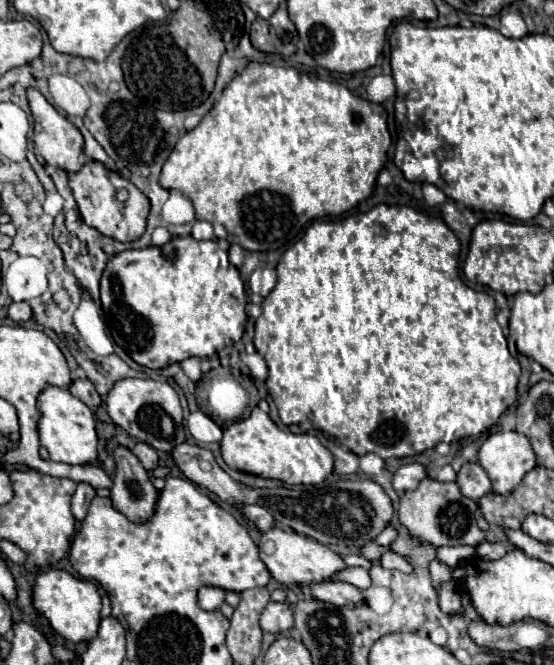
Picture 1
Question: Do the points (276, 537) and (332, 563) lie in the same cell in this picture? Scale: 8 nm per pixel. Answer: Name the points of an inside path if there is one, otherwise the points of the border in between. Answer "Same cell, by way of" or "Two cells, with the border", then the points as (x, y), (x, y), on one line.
Same cell, by way of (313, 566)

